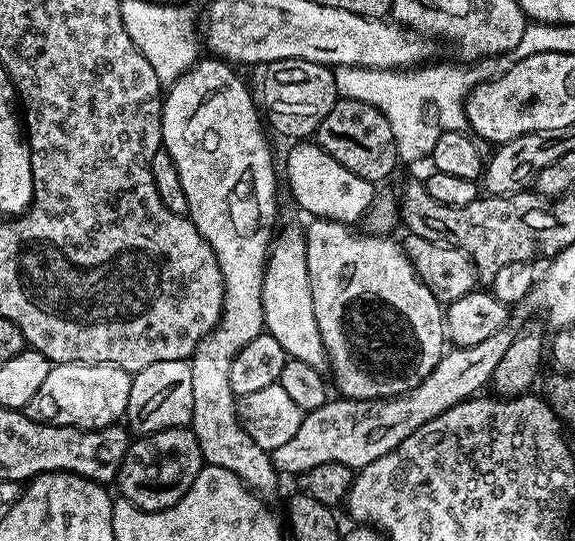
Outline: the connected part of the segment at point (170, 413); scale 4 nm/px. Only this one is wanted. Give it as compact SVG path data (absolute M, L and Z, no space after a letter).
M188 360L154 362L133 375L128 405L124 411L127 427L133 433L148 436L152 432L186 428L191 425L193 414L194 394L192 393Z

